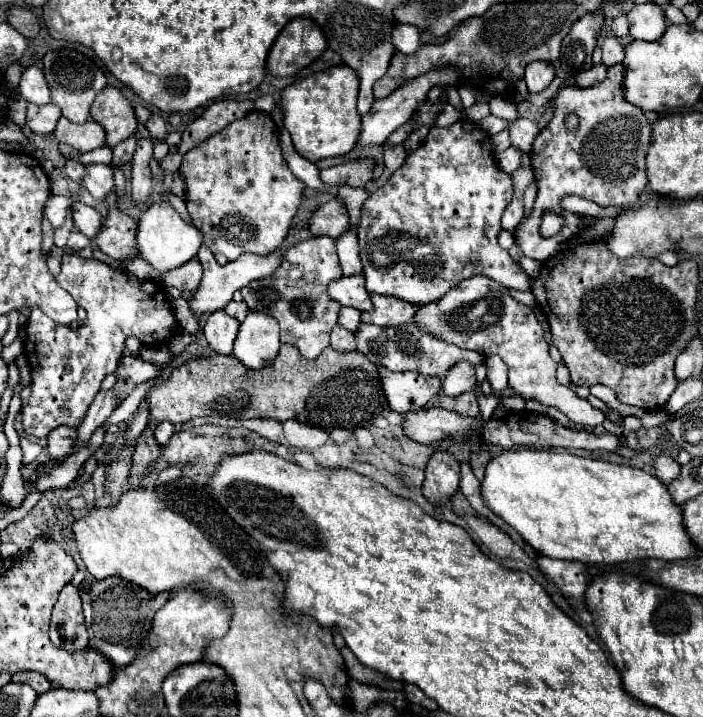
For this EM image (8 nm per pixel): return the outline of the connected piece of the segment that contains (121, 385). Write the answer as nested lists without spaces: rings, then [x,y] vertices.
[[[123,355],[117,365],[117,383],[113,387],[113,393],[117,395],[117,403],[121,403],[139,383],[157,379],[163,373],[163,367],[151,361],[145,361],[139,355]]]

